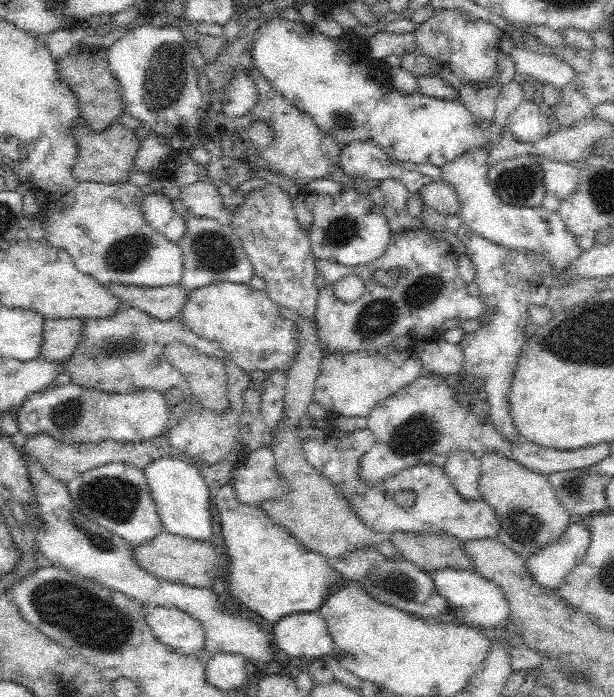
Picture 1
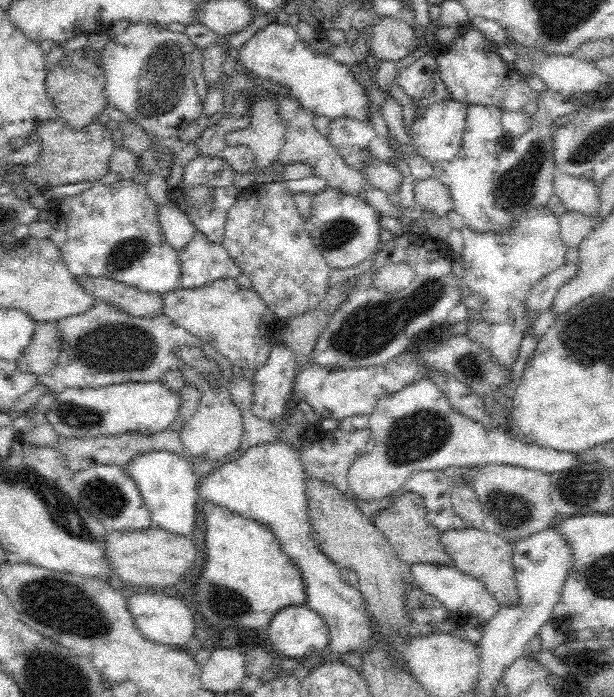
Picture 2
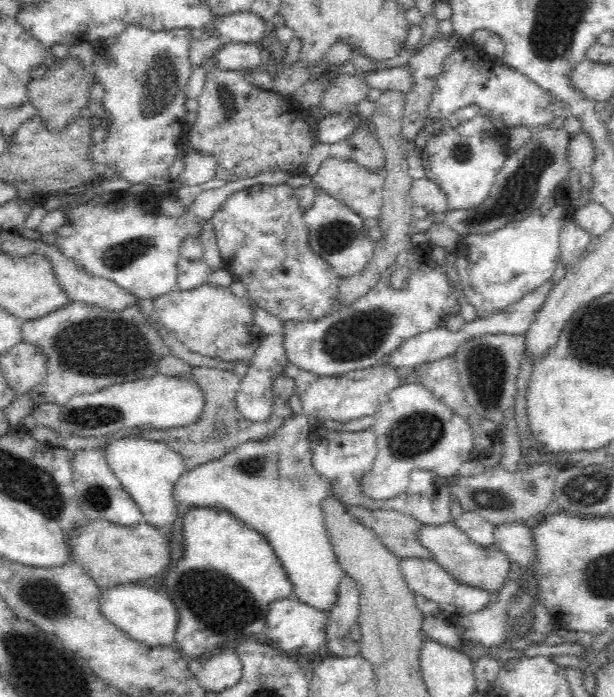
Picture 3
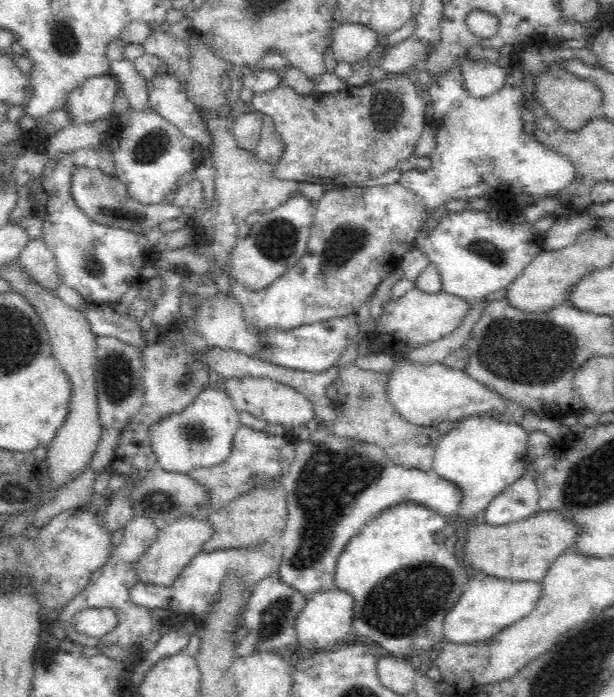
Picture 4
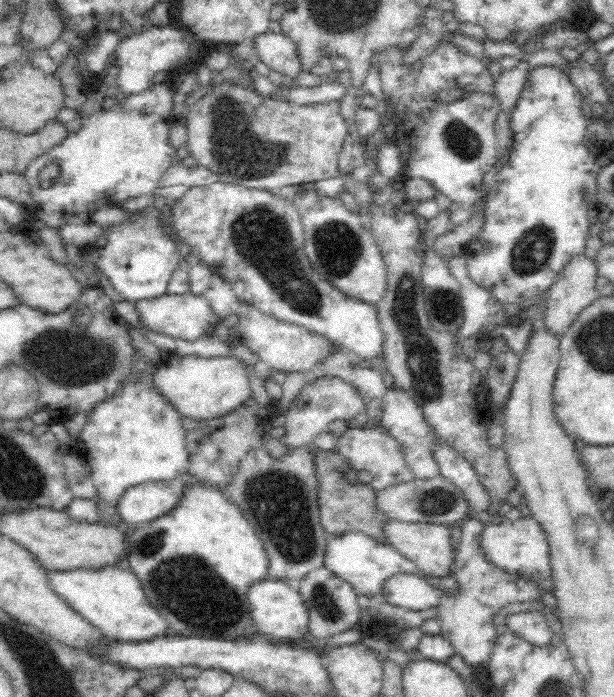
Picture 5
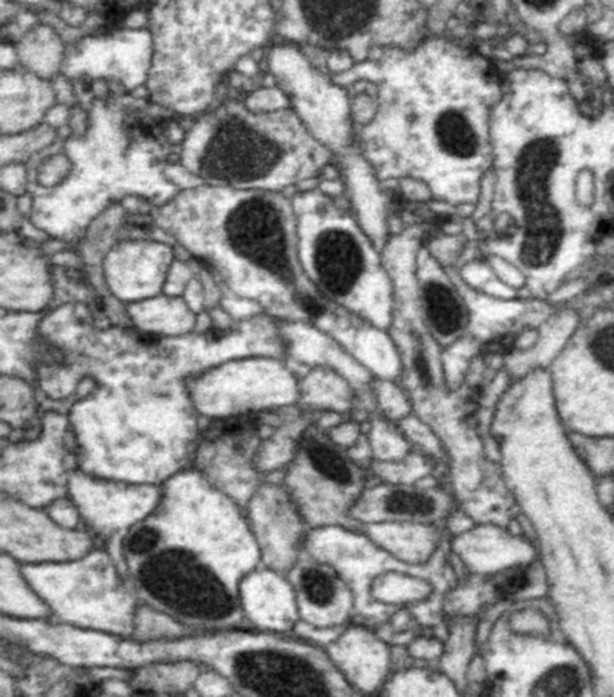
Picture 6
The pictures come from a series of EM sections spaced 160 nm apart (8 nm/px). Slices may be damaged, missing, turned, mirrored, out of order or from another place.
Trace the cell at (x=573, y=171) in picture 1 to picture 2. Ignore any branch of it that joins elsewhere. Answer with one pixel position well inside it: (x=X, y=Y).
(x=577, y=192)

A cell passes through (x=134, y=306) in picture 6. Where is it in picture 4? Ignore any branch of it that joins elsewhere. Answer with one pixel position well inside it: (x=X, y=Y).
(x=407, y=323)

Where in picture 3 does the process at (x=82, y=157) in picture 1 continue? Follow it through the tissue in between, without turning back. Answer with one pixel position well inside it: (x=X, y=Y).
(x=42, y=161)

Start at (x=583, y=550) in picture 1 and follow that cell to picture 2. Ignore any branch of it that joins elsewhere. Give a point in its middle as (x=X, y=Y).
(x=541, y=564)

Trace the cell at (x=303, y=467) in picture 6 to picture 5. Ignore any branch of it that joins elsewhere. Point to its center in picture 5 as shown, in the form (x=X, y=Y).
(x=346, y=506)

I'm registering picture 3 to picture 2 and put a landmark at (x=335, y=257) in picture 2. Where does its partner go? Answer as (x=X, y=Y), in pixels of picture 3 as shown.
(x=335, y=257)

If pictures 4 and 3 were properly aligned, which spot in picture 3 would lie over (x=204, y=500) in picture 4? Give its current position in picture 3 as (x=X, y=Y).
(x=409, y=500)

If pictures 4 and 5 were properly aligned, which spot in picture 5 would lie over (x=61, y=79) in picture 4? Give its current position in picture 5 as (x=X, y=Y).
(x=552, y=79)

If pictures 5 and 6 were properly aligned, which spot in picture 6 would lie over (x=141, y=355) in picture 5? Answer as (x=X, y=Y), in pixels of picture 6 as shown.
(x=141, y=355)

